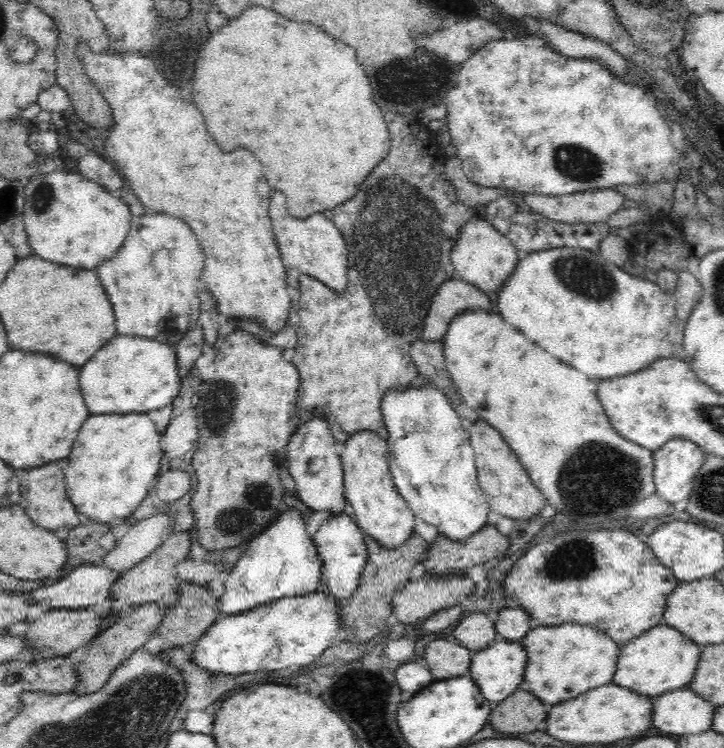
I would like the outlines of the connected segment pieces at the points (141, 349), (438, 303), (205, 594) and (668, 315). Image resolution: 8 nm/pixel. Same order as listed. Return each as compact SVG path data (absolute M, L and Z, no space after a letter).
M136 336L112 338L80 370L80 388L92 414L148 412L174 402L180 390L176 350L163 342Z
M456 276L445 280L432 298L421 338L442 341L449 322L458 313L478 309L492 312L492 302L486 293Z
M180 583L178 588L178 601L172 606L160 622L156 634L164 638L162 650L172 648L190 647L205 632L209 626L216 622L218 616L218 597L212 594L212 590L206 585L194 585L190 583Z
M552 248L521 255L516 268L512 271L512 274L509 274L508 280L506 280L504 286L501 286L497 294L498 312L502 314L502 318L508 320L510 324L514 324L528 340L536 342L538 346L542 346L546 352L550 352L558 360L562 360L566 364L572 364L576 370L584 372L588 378L607 379L623 377L637 370L642 370L644 367L652 364L658 357L672 357L674 351L680 352L683 348L684 329L689 319L689 314L703 292L704 289L701 288L697 277L690 274L687 270L678 272L678 286L676 286L674 293L664 292L656 283L649 281L645 277L626 273L622 267L606 260L600 252L592 252L580 248Z

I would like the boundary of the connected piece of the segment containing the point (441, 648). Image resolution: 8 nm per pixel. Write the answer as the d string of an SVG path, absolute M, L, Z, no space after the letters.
M444 638L429 642L423 652L422 660L430 669L433 678L454 678L466 675L471 667L473 652L456 640Z

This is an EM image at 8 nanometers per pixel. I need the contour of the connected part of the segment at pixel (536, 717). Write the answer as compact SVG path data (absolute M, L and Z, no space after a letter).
M516 690L512 696L497 703L498 706L490 714L490 724L498 732L534 732L538 722L546 720L546 712L542 702L522 690Z

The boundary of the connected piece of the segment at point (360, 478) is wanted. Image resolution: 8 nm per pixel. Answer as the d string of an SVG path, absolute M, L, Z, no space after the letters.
M359 430L340 447L345 498L354 509L358 526L384 547L396 548L403 545L414 532L415 515L395 487L386 441L370 430Z

